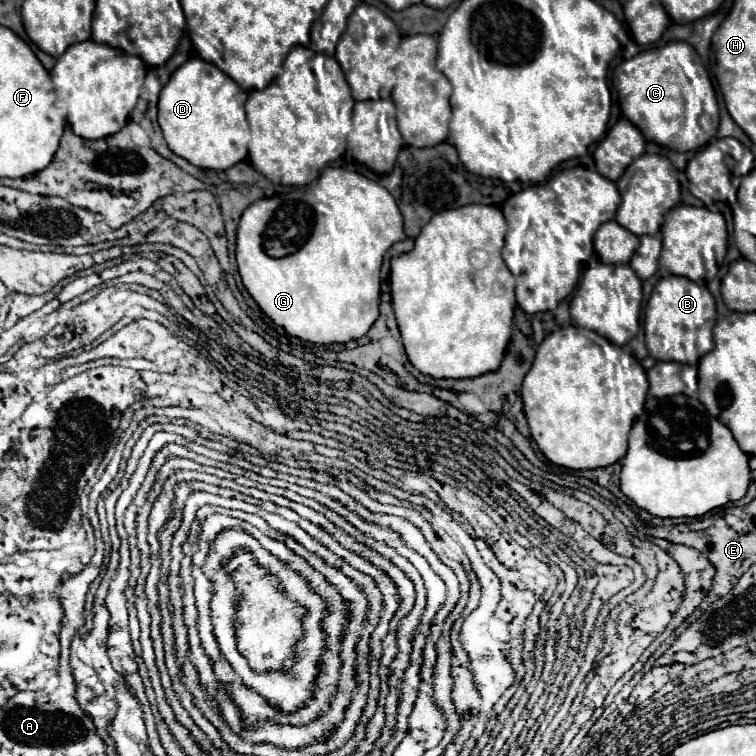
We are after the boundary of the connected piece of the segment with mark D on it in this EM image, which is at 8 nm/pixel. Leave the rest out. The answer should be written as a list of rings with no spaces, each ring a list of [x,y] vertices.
[[[192,58],[182,64],[162,88],[158,100],[158,124],[168,148],[206,170],[226,170],[246,160],[252,138],[246,116],[250,92],[256,90],[249,93],[242,90],[228,74],[202,58]]]

